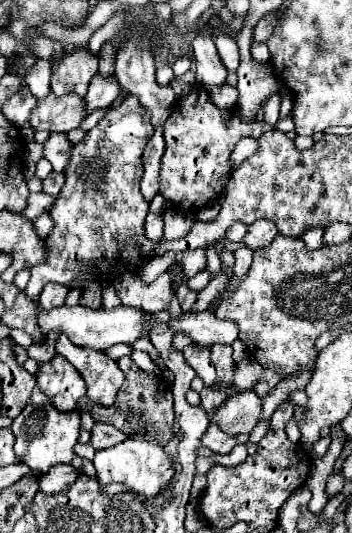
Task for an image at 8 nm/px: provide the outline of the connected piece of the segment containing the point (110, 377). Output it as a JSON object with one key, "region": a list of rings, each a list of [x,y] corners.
{"region":[[[61,333],[55,349],[85,379],[87,397],[93,403],[113,405],[117,389],[123,383],[123,371],[117,367],[117,363],[111,357],[107,357],[103,351],[93,351],[73,345],[69,337],[65,337],[65,333]]]}

